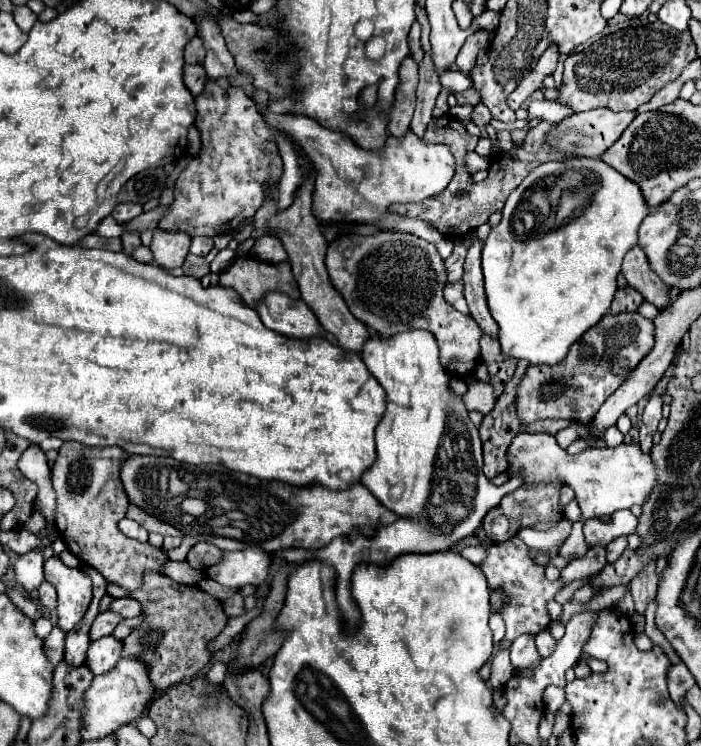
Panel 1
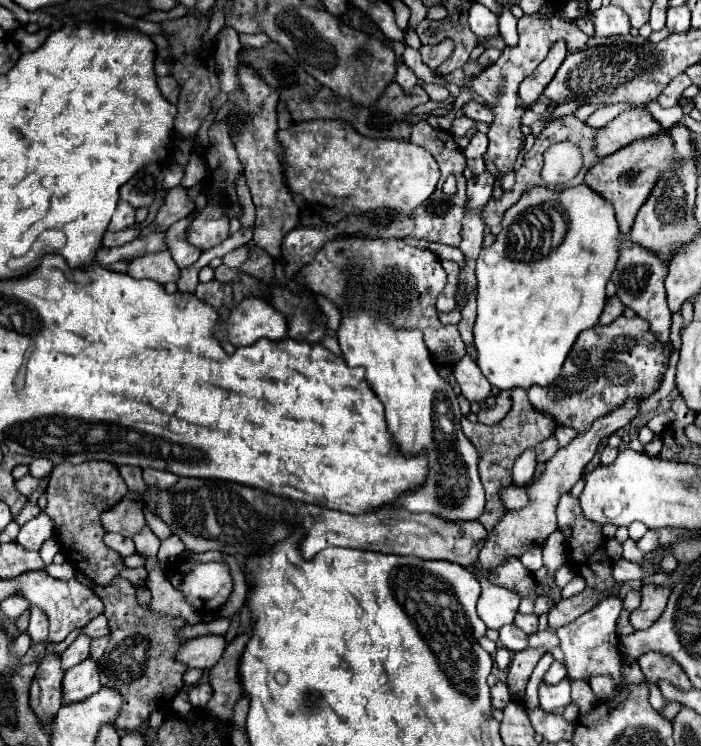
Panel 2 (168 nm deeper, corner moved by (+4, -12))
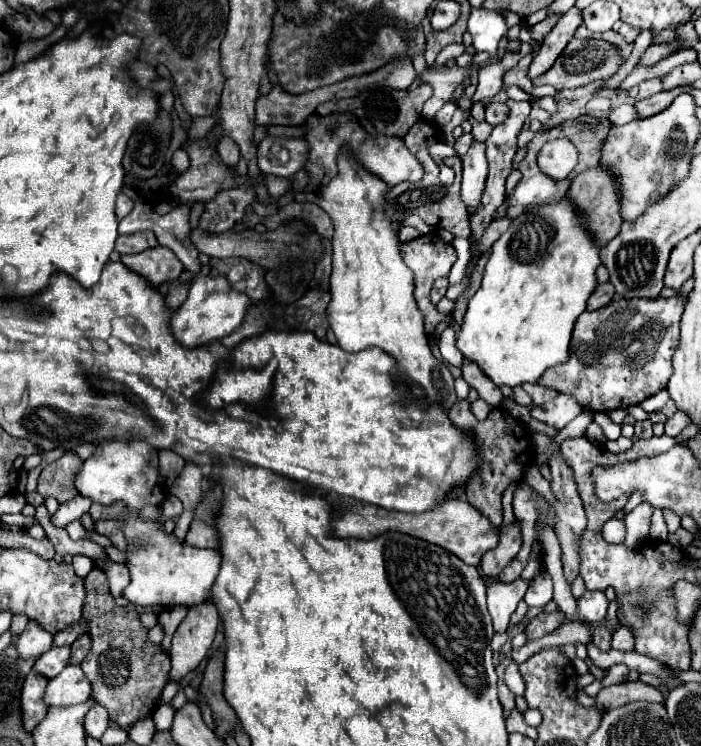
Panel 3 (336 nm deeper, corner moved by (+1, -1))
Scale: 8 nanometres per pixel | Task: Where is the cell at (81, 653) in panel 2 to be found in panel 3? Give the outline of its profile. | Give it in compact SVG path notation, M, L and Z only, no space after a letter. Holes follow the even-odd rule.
M70 647L50 649L34 661L32 671L36 671L38 675L42 675L46 679L52 679L68 665L68 659L70 659Z

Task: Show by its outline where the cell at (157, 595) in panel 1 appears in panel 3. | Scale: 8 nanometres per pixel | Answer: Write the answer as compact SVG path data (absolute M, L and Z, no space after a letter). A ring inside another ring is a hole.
M98 567L88 573L84 587L86 599L82 619L86 621L86 633L92 639L92 647L80 667L92 685L92 699L108 709L108 715L116 725L128 729L136 721L150 717L156 709L158 697L168 683L170 657L160 649L160 645L148 643L148 629L142 627L136 611L126 613L124 607L114 603L106 575Z

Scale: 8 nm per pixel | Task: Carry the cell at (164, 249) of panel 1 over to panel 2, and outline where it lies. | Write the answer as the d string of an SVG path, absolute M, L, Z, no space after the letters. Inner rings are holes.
M169 250L155 252L155 254L145 254L141 258L131 260L127 274L133 276L133 278L139 278L139 280L149 278L149 280L155 280L159 284L179 280L179 268L177 268L175 260L171 258Z

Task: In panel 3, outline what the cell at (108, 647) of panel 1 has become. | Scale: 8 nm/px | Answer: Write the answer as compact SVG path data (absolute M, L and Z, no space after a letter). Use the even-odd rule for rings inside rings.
M66 665L60 675L48 681L44 693L44 705L52 707L70 707L90 699L90 685L84 673L80 673L80 665Z

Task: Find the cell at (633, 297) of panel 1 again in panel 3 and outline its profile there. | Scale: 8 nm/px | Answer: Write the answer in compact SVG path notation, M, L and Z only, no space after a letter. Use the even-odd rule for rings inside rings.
M600 283L600 285L594 289L594 293L590 295L586 309L588 309L588 311L596 311L596 309L604 307L606 303L612 301L612 295L614 295L612 285L610 285L610 283Z

